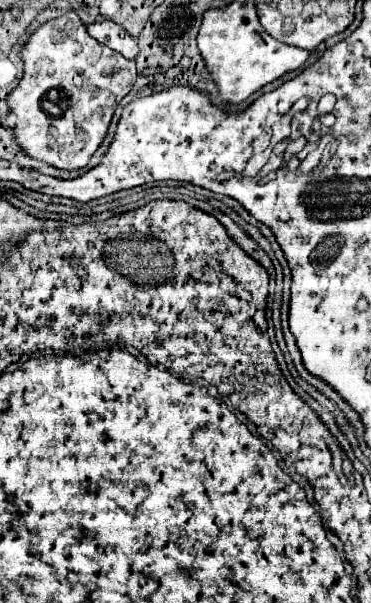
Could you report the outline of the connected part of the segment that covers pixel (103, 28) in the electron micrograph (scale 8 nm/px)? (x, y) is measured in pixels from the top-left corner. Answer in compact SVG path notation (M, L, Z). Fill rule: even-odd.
M105 19L105 21L91 23L91 25L87 25L87 31L93 39L97 39L99 43L121 53L125 59L135 59L137 53L139 53L137 41L127 33L127 29L123 29L115 21Z

